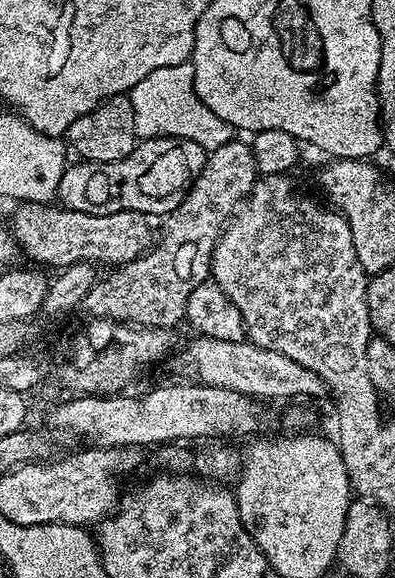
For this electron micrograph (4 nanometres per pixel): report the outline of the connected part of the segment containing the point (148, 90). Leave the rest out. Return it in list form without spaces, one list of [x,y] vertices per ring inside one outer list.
[[[192,61],[180,62],[167,68],[159,68],[151,72],[139,84],[135,84],[128,93],[131,108],[135,112],[135,128],[138,139],[156,138],[182,138],[195,140],[206,152],[215,148],[223,148],[223,144],[234,141],[235,130],[229,123],[219,120],[193,87]]]

